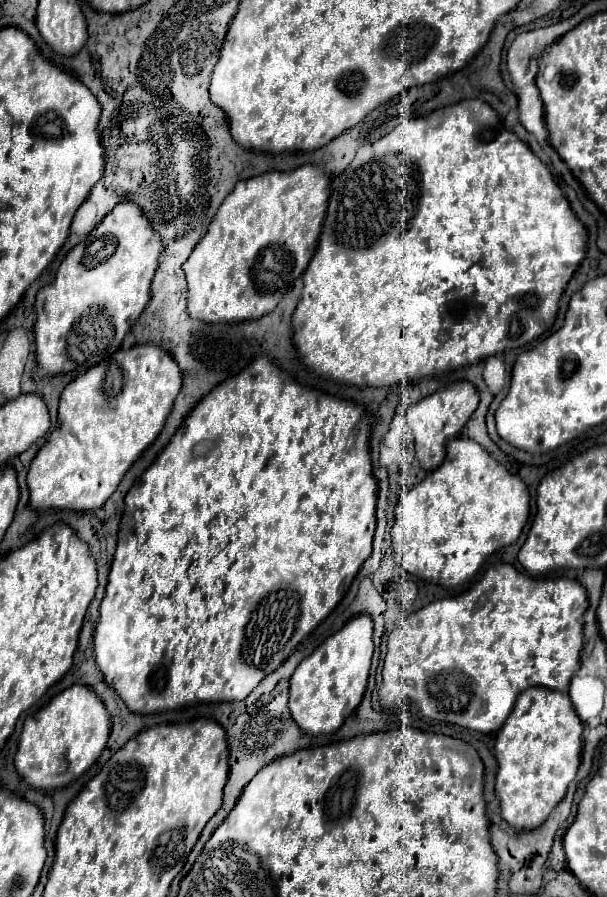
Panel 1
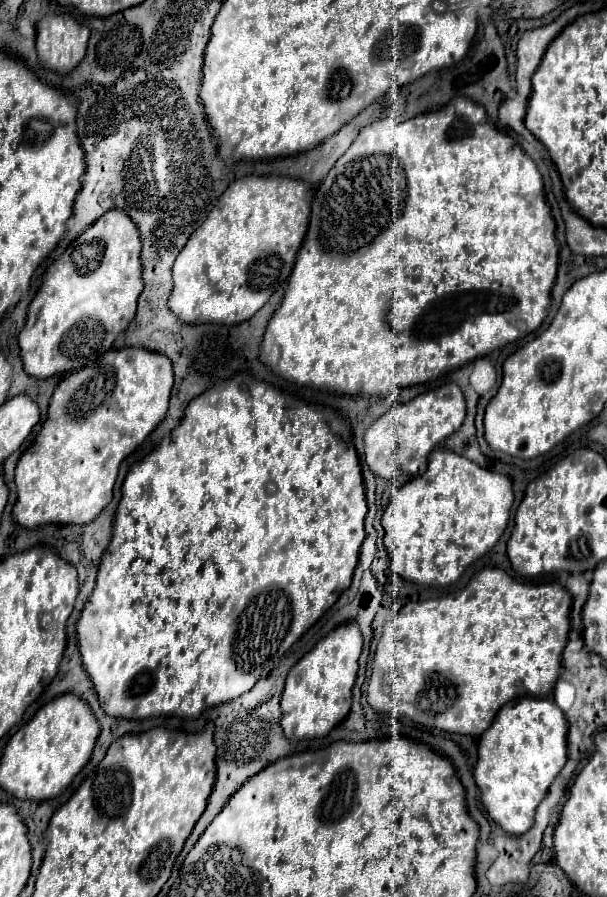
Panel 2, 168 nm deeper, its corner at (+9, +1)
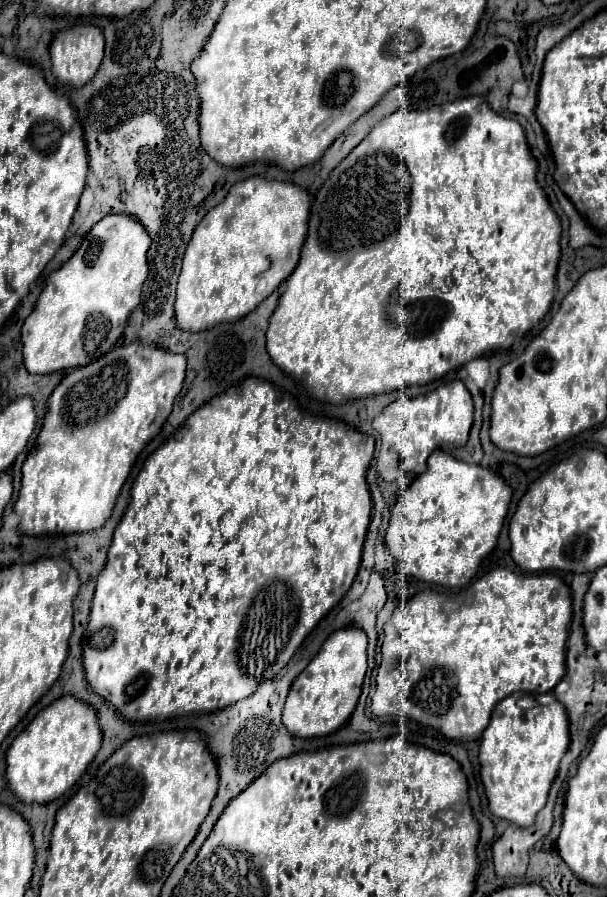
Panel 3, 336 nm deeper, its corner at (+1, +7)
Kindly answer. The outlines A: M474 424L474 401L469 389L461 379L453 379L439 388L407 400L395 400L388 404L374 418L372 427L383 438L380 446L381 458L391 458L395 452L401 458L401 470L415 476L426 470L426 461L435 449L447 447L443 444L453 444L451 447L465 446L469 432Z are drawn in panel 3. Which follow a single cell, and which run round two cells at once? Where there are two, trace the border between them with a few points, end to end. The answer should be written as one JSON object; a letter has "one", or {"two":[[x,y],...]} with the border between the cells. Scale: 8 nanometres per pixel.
{"A":"one"}

